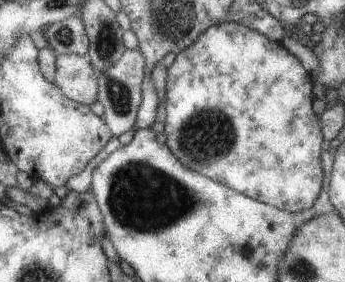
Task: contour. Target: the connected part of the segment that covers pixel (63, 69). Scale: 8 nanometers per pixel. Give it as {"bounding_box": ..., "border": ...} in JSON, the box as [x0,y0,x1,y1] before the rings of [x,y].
{"bounding_box":[54,54,98,105],"border":[[[56,54],[54,83],[70,100],[93,105],[98,100],[98,75],[86,56]]]}

